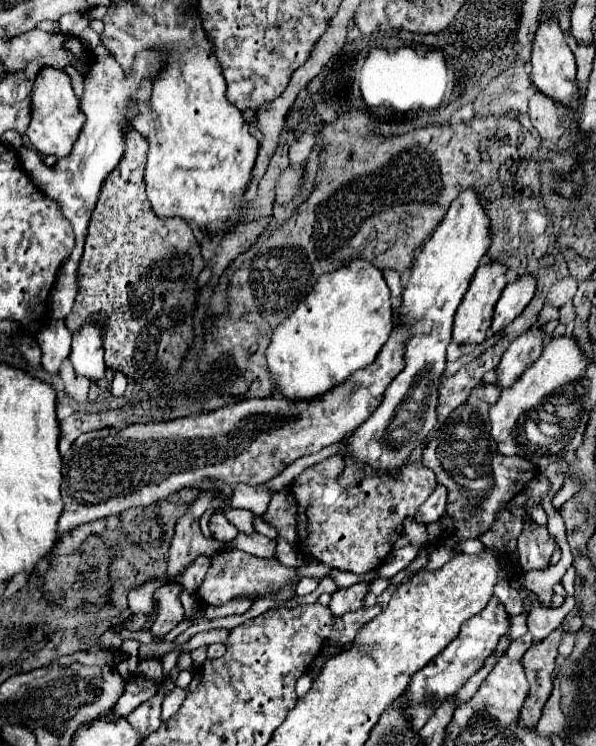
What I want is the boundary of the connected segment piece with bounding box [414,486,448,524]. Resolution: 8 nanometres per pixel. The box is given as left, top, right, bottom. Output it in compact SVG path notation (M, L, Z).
M436 486L434 494L432 494L432 496L424 502L424 506L420 506L420 510L416 512L416 516L414 516L416 522L430 524L430 522L438 520L438 518L444 514L446 504L448 504L448 500L446 500L446 490L444 490L444 486Z

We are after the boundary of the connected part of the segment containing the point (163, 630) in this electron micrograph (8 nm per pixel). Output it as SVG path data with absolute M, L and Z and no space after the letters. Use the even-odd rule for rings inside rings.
M170 582L164 588L158 588L154 594L154 600L160 604L160 612L158 612L158 620L152 624L150 632L154 636L154 640L162 642L164 636L170 632L170 628L174 624L179 624L184 618L184 609L180 602L180 590L182 586Z

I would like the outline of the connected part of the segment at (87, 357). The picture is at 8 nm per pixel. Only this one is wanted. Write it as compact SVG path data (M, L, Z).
M90 318L72 340L70 362L74 366L76 376L84 376L92 382L104 378L106 364L104 364L104 350L102 350L102 324L104 318Z

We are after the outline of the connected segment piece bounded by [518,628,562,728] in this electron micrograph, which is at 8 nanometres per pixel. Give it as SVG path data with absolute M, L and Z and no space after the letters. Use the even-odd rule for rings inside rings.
M562 628L554 630L548 638L534 644L522 658L522 666L530 682L530 690L520 710L520 720L518 720L520 726L528 726L528 728L536 726L536 722L540 720L542 708L552 692L552 676L556 668L554 660L558 656L560 632Z

